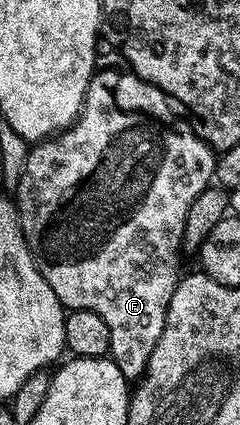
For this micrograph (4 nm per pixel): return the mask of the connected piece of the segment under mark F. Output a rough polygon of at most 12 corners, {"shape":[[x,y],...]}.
{"shape":[[136,73],[35,143],[22,233],[146,375],[216,152]]}

